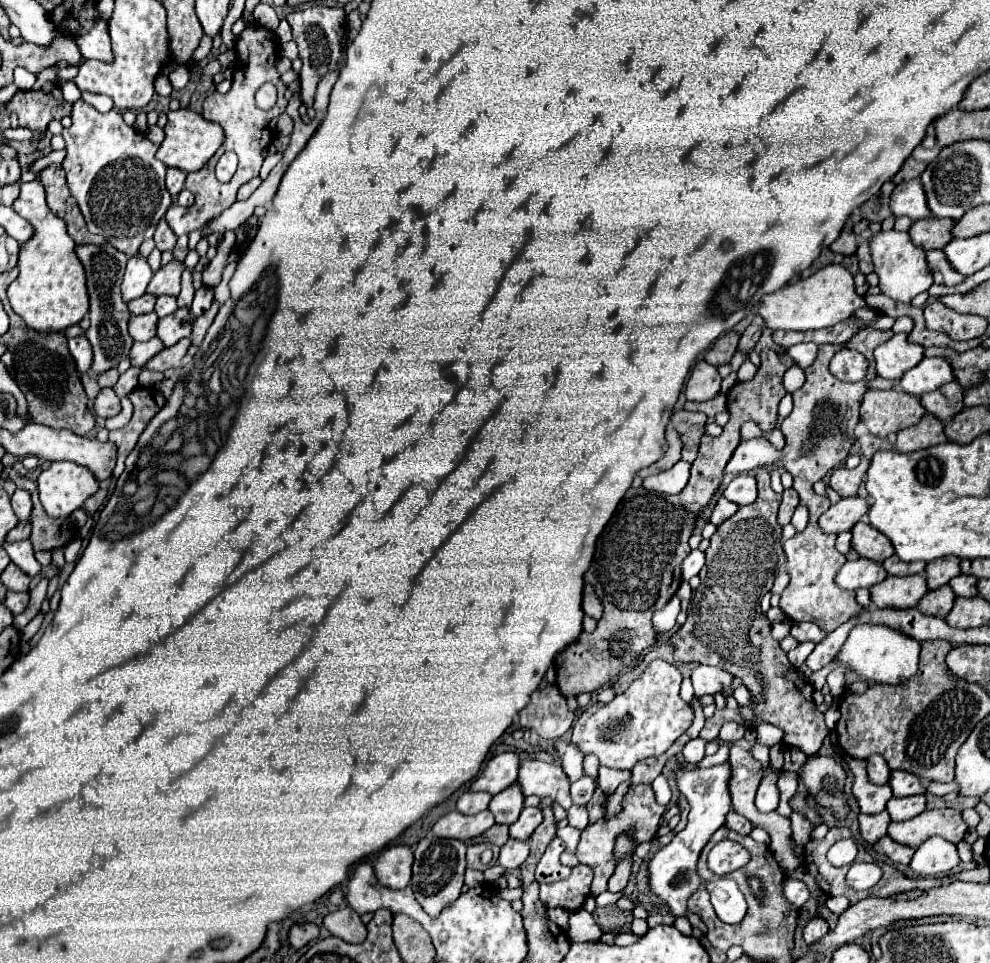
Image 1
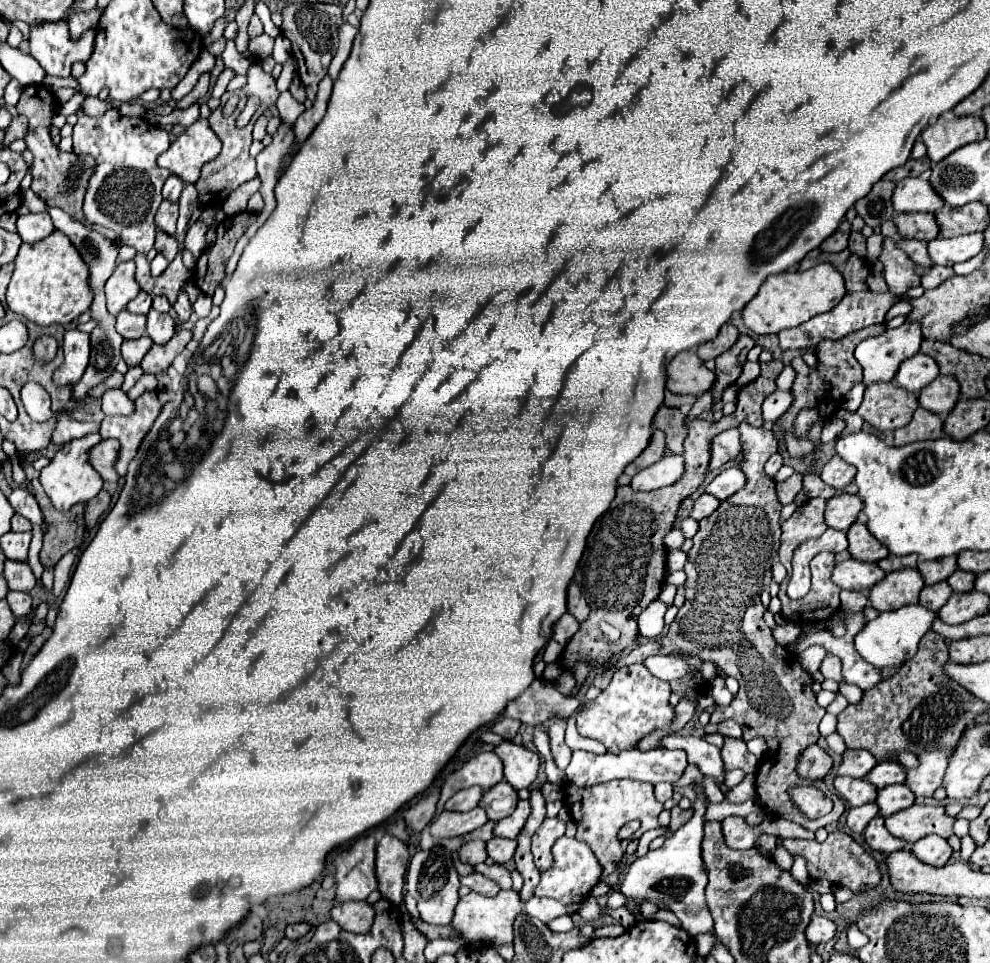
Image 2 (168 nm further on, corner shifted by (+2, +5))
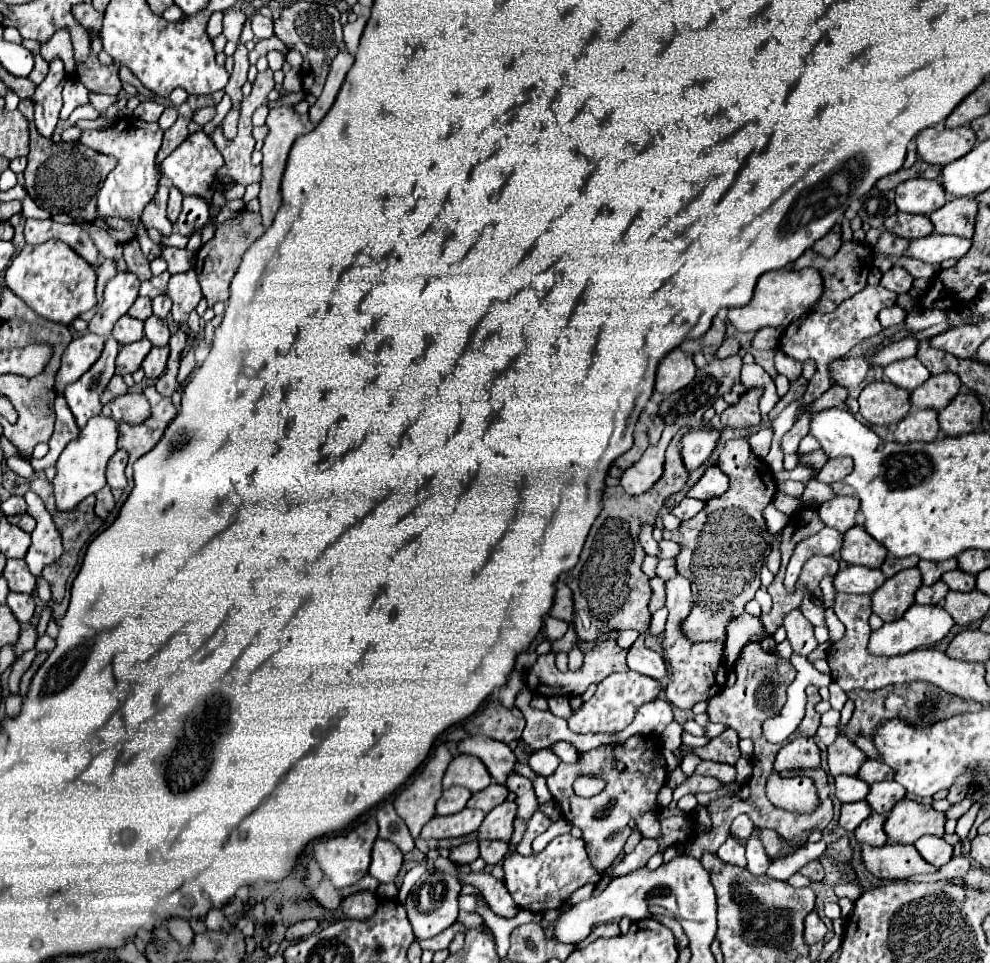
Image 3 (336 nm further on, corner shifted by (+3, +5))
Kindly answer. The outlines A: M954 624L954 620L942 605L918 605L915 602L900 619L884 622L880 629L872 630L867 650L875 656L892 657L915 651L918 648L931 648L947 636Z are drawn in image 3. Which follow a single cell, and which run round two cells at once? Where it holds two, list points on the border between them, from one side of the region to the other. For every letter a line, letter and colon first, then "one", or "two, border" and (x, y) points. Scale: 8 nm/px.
A: one

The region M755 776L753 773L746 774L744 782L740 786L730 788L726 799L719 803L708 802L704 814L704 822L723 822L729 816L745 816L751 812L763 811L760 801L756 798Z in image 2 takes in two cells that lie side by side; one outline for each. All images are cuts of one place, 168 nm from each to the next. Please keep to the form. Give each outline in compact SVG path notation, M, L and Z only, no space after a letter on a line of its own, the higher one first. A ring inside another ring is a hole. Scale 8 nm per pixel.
M753 773L746 774L744 782L740 786L735 786L735 788L730 788L730 793L726 796L728 801L735 804L741 804L745 800L749 800L756 796L755 791L755 776Z
M756 796L749 800L745 800L741 804L735 804L728 799L723 799L719 803L708 802L706 812L704 814L704 822L709 821L720 821L723 822L729 816L745 816L751 812L763 811L760 806L760 801L757 800Z

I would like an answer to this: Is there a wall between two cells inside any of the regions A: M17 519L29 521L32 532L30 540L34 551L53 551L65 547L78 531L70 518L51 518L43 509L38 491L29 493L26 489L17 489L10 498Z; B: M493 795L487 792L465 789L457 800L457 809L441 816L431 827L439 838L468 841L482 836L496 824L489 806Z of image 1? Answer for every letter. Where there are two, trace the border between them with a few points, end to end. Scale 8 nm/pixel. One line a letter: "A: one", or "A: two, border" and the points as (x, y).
A: two, border (31, 493), (32, 507), (29, 520)
B: two, border (488, 809), (474, 814), (467, 814), (456, 810)

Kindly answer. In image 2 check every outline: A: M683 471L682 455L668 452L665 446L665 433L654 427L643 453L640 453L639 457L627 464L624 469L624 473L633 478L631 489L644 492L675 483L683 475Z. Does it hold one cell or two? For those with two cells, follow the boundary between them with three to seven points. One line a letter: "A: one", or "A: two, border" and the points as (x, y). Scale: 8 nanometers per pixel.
A: two, border (667, 451), (657, 460), (645, 468), (641, 468), (632, 476)

